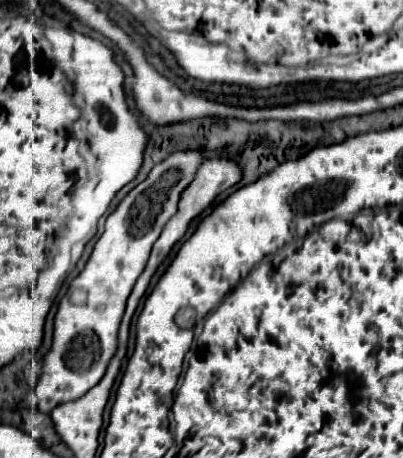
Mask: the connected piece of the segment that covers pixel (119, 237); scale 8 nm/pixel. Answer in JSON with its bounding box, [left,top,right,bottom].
[38,151,204,413]

